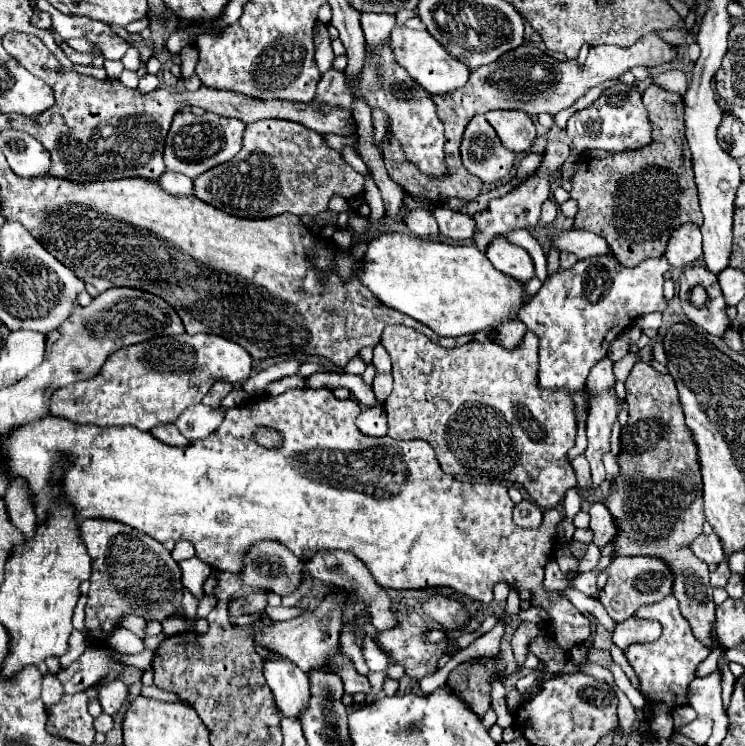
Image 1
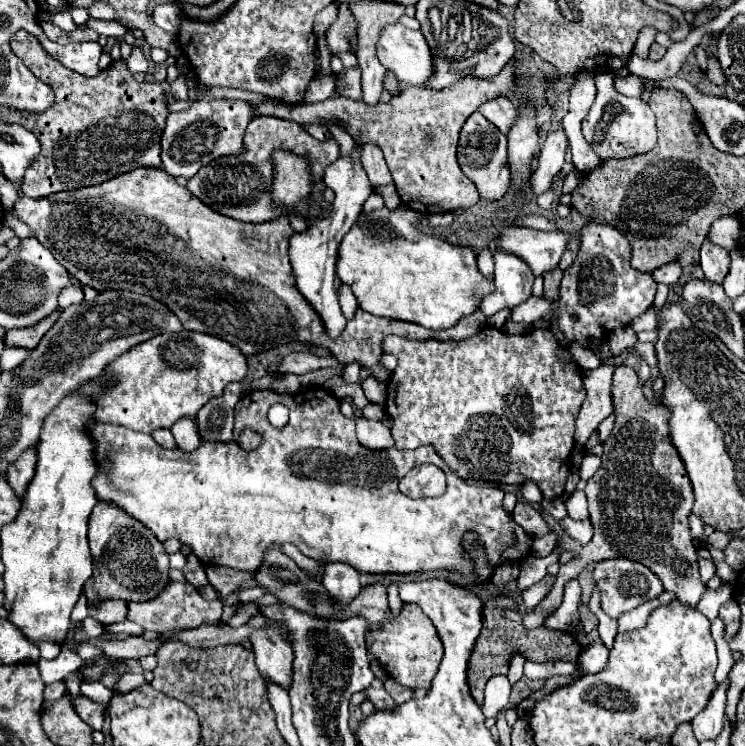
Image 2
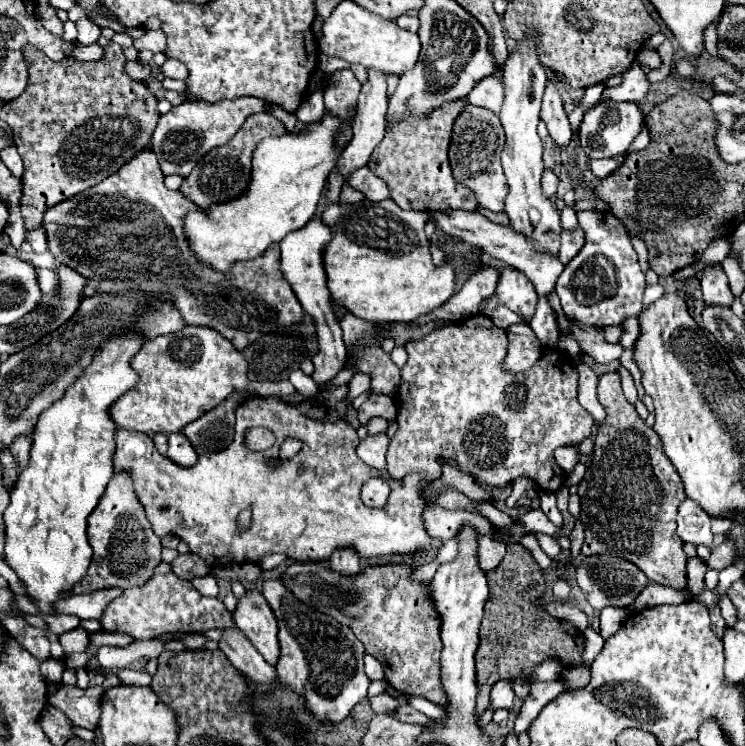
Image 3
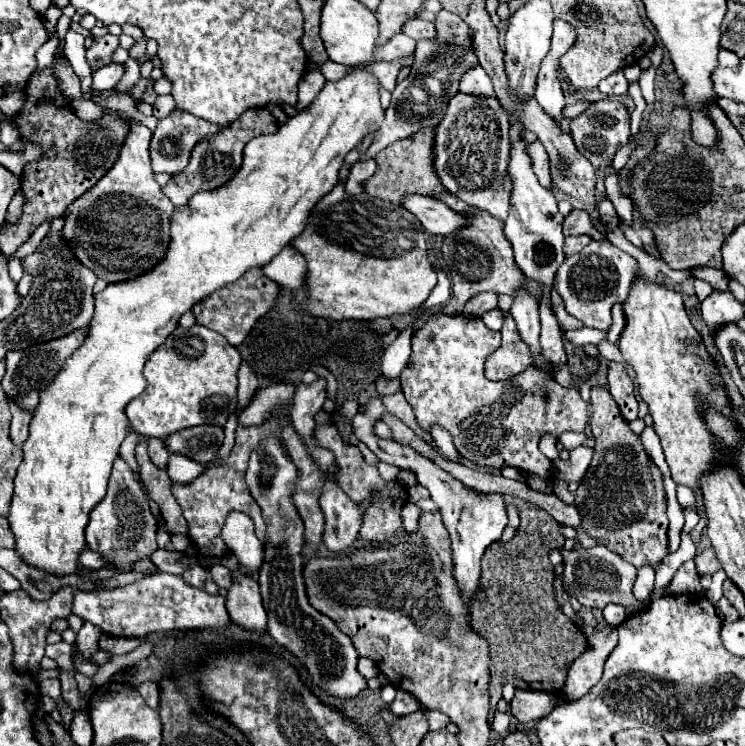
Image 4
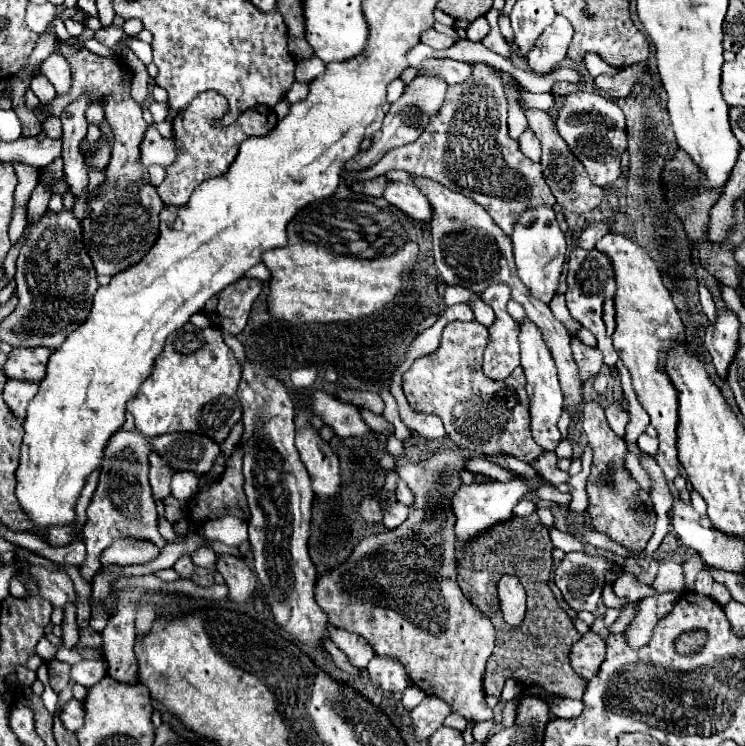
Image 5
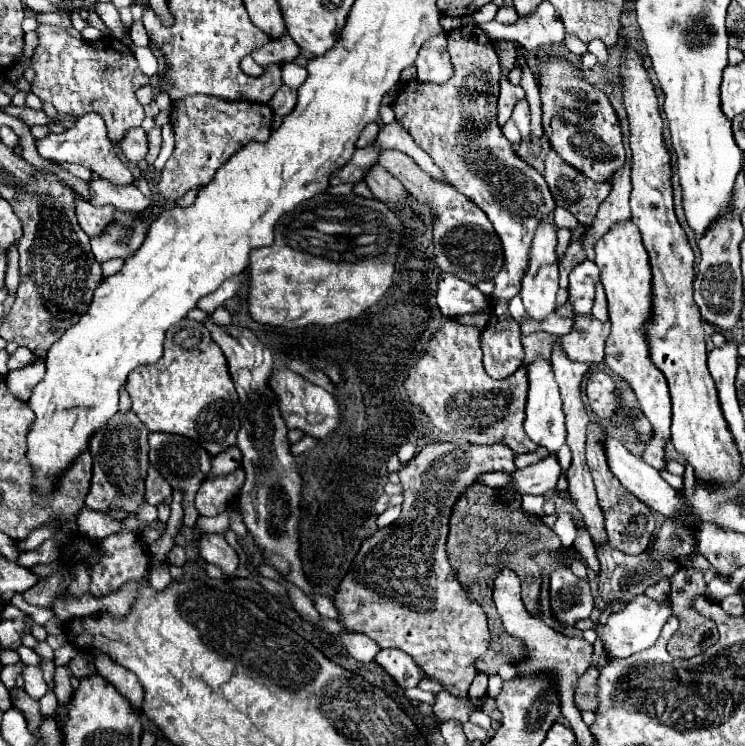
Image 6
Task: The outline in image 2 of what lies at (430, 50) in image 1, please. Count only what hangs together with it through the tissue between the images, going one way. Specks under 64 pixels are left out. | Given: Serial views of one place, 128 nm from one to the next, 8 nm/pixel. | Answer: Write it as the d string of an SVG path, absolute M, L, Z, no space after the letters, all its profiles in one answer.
M388 24L378 52L382 66L392 70L404 86L424 86L434 76L434 60L420 30Z

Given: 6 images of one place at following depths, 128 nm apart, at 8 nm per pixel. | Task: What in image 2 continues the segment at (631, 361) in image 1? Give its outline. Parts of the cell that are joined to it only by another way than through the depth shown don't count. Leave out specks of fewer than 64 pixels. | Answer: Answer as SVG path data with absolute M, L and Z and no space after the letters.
M606 362L596 370L584 372L586 398L576 418L576 442L578 444L586 444L592 432L596 432L596 428L600 426L600 422L614 412L614 404L612 404L614 370L616 370L616 364Z

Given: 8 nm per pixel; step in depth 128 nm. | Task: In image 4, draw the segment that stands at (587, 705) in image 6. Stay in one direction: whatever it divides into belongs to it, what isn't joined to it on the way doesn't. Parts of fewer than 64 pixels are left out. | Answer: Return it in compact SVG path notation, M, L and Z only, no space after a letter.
M526 506L522 508L522 524L518 528L518 534L506 544L496 542L490 548L494 552L484 554L482 558L482 586L476 598L472 600L470 626L490 646L490 662L492 662L490 688L492 690L502 688L506 682L510 682L522 690L542 690L542 692L558 690L560 692L572 660L576 660L576 656L580 656L580 652L584 652L584 648L588 646L584 640L584 632L580 632L580 628L568 616L564 616L552 592L554 568L548 560L548 554L564 544L566 540L562 534L564 526L566 524L556 522L546 510L536 508L536 506L532 508Z

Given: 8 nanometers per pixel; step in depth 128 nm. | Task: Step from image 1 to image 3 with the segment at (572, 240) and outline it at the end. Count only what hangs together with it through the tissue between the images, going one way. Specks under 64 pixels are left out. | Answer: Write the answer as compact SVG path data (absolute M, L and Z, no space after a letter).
M462 210L436 212L434 220L436 220L438 228L442 228L444 232L448 232L448 234L452 234L452 236L468 242L468 244L480 246L492 258L498 258L498 260L506 262L508 266L514 266L514 268L522 270L532 280L532 284L536 286L538 294L548 296L554 290L554 284L556 284L556 280L558 280L558 276L562 272L562 264L552 252L538 250L532 244L532 240L528 240L528 236L520 236L520 232L512 232L510 226L500 226L500 224L492 222L492 220L488 220L486 216L482 216L476 210L474 212L462 212Z

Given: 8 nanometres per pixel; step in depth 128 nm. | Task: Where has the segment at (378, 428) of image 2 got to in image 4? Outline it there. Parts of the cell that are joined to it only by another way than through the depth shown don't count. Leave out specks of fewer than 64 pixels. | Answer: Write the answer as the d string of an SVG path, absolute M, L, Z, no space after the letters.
M378 462L376 464L380 476L386 480L386 482L396 482L396 476L398 476L398 468L392 468L392 464L384 464L384 462Z

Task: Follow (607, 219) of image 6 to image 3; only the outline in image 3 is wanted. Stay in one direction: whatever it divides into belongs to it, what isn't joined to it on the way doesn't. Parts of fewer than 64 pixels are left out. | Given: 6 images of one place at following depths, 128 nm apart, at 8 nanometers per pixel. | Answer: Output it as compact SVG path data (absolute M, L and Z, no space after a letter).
M580 228L562 230L560 232L560 250L558 250L560 262L568 264L568 260L572 260L580 252L582 246L584 246L584 232L580 232Z

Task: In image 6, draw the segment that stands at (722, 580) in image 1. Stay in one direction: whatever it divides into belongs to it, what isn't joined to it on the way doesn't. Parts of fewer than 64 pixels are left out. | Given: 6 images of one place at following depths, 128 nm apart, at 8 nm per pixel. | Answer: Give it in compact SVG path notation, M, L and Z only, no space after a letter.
M658 580L656 584L648 586L644 594L660 602L660 600L666 600L668 598L668 592L670 592L670 580Z

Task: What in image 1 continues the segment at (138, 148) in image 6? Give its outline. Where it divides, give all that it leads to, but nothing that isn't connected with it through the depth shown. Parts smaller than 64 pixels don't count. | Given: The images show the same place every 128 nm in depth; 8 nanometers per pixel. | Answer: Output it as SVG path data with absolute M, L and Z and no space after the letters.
M188 110L178 112L166 136L166 148L164 148L166 168L170 172L182 172L190 178L198 178L206 170L214 168L216 164L228 162L236 152L240 152L244 128L246 126L240 120L224 118L212 112L206 112L204 116L196 116Z

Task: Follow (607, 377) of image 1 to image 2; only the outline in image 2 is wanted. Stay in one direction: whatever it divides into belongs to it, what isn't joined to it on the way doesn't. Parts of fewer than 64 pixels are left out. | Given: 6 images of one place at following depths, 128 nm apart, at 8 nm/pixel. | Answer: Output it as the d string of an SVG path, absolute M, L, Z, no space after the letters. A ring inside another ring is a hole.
M572 344L572 354L574 354L576 362L578 362L584 370L594 370L594 368L602 366L602 360L600 360L590 348L582 348L580 344ZM586 454L584 456L584 460L582 460L582 466L580 466L580 478L586 482L586 480L590 480L596 472L598 472L598 468L600 468L600 456L594 456L594 454Z

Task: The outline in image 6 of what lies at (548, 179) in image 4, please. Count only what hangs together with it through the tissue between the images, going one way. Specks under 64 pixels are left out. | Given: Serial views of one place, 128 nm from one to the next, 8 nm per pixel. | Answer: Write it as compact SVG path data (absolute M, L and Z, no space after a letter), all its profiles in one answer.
M520 100L514 108L514 114L512 114L512 120L516 122L520 134L522 134L522 142L530 140L530 108L528 108L528 102L526 100Z

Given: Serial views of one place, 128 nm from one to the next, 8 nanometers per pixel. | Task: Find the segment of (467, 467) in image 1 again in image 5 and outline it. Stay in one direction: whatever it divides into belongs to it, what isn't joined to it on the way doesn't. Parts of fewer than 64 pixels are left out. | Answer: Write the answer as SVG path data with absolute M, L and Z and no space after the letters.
M450 322L442 332L440 348L416 360L416 364L402 376L404 396L416 412L436 414L458 448L474 456L514 456L532 464L542 454L542 448L530 434L530 412L526 396L526 376L516 368L506 380L496 382L482 372L482 352L488 344L488 330L472 322Z

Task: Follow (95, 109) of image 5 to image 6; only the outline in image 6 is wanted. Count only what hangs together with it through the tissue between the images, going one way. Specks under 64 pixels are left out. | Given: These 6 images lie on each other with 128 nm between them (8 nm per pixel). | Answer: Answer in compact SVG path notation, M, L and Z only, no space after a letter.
M84 114L82 118L78 118L76 126L70 130L64 130L60 134L50 132L46 138L36 140L36 150L42 158L48 160L56 160L56 162L74 162L80 164L92 172L96 172L98 176L114 182L114 184L130 184L132 182L132 174L130 170L118 160L118 156L114 154L112 142L108 140L107 129L103 118L99 114Z

